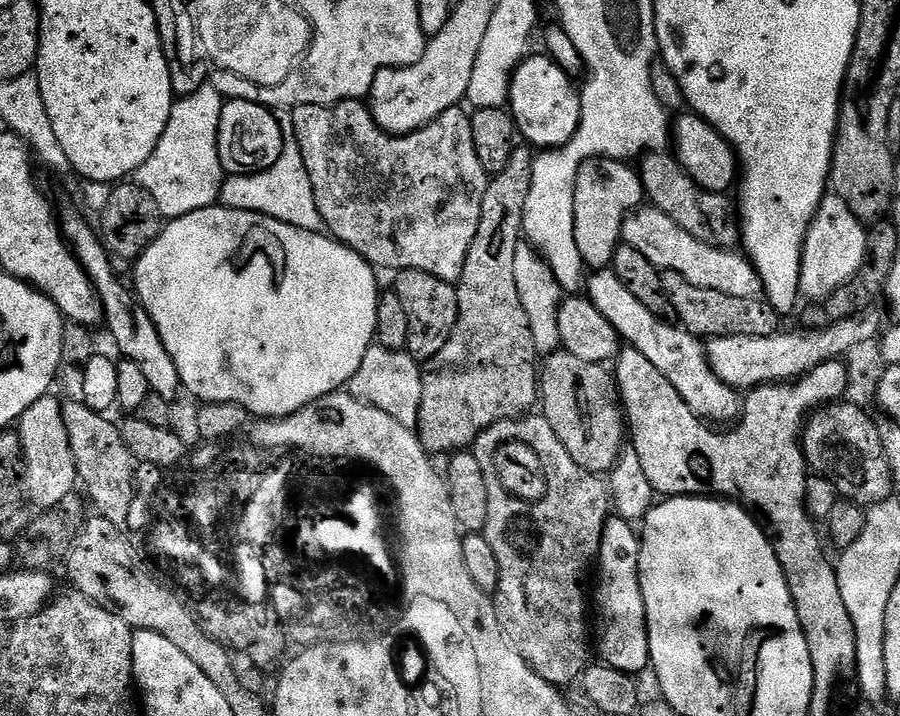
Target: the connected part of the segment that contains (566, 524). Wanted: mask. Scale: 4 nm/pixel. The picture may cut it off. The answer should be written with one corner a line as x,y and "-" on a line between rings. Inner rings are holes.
543,414
521,416
519,420
503,420
490,426
477,438
474,451
478,466
486,478
486,490
490,494
490,514
486,514
483,535
498,557
498,590
494,594
496,617
512,649
526,661
548,684
565,686
581,679
588,660
588,616
590,620
590,600
584,597
584,583
588,571
593,571
600,555
600,543
604,537
604,527
610,518
609,485
597,473
587,472
562,446
554,426
-
506,443
528,444
538,454
548,480
552,480
552,496
548,504
540,508
524,508
516,500
504,496
504,488
496,484
498,470
495,468
495,455

